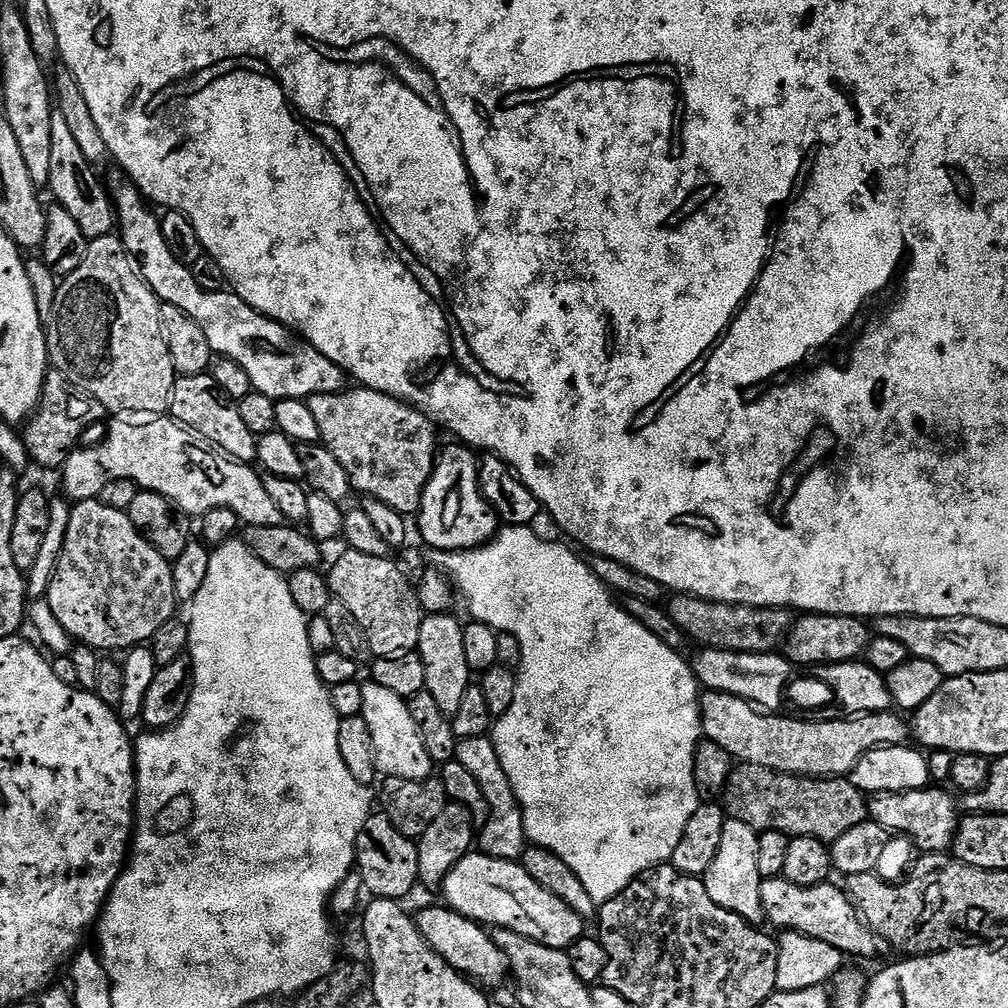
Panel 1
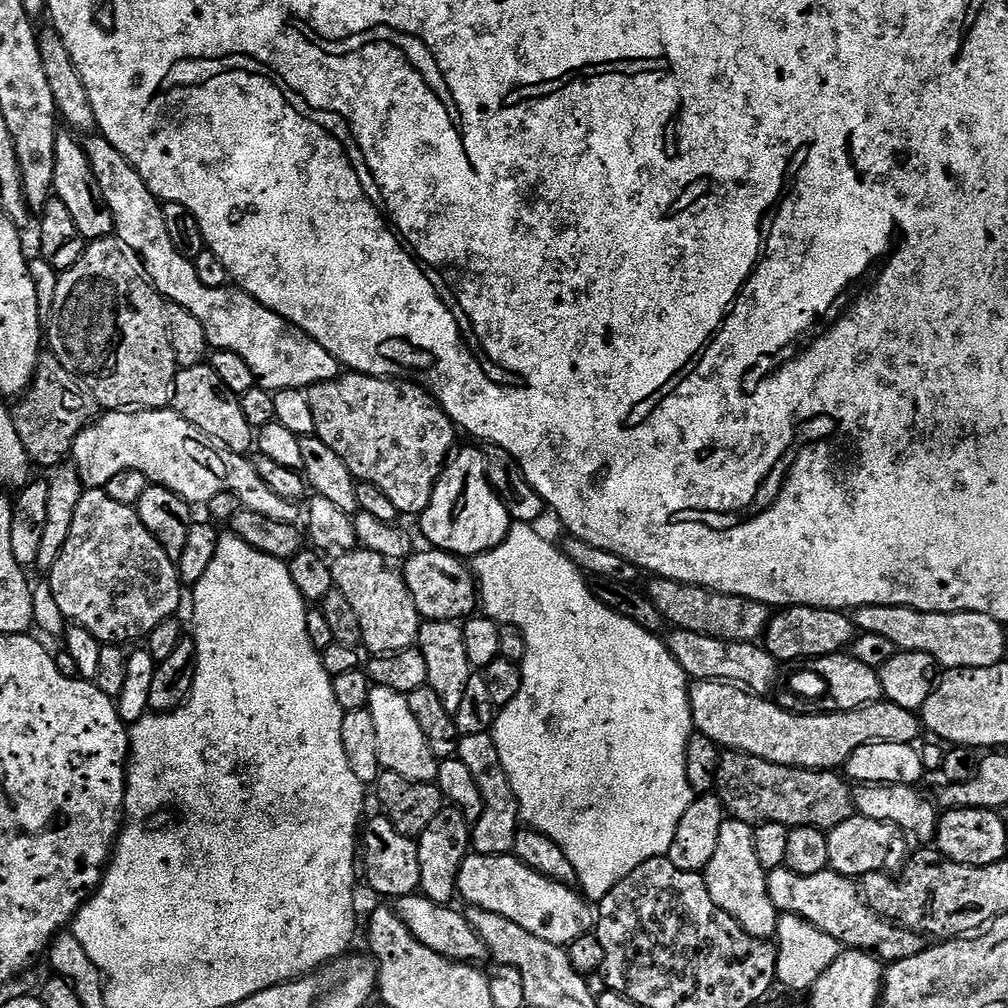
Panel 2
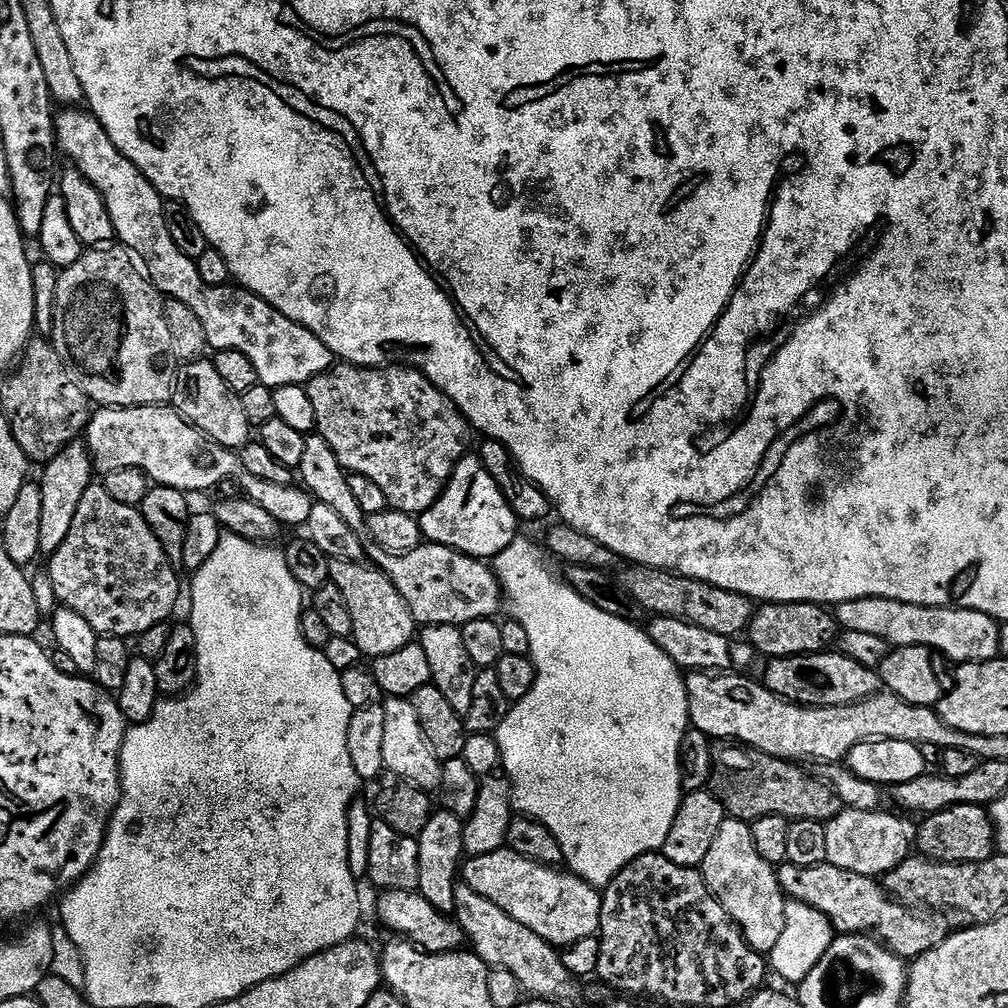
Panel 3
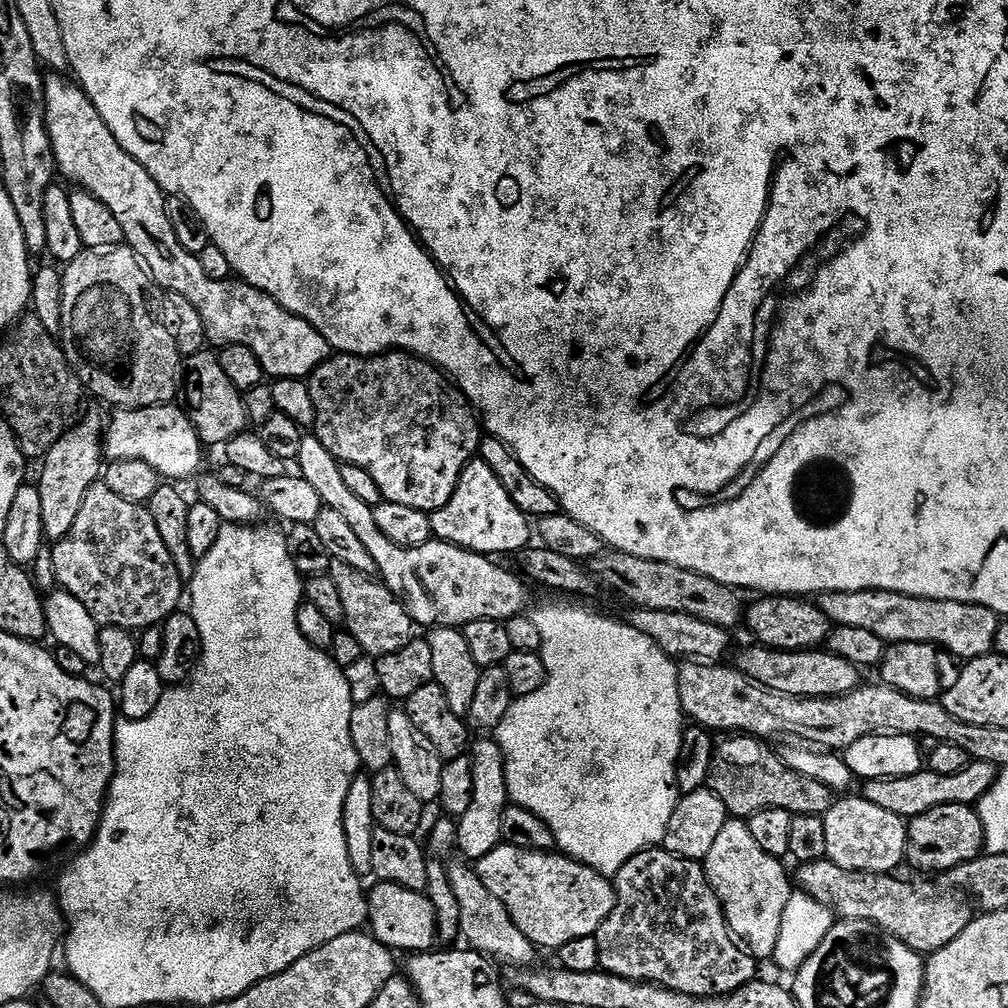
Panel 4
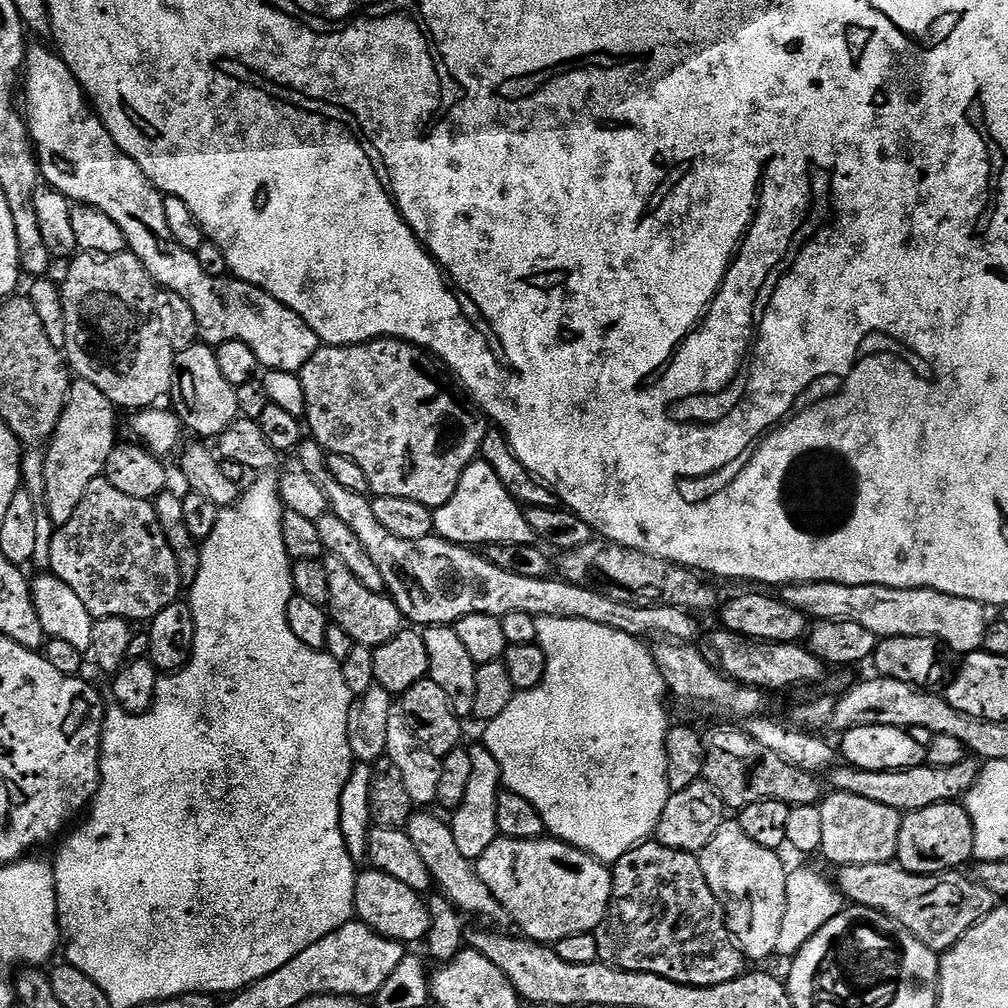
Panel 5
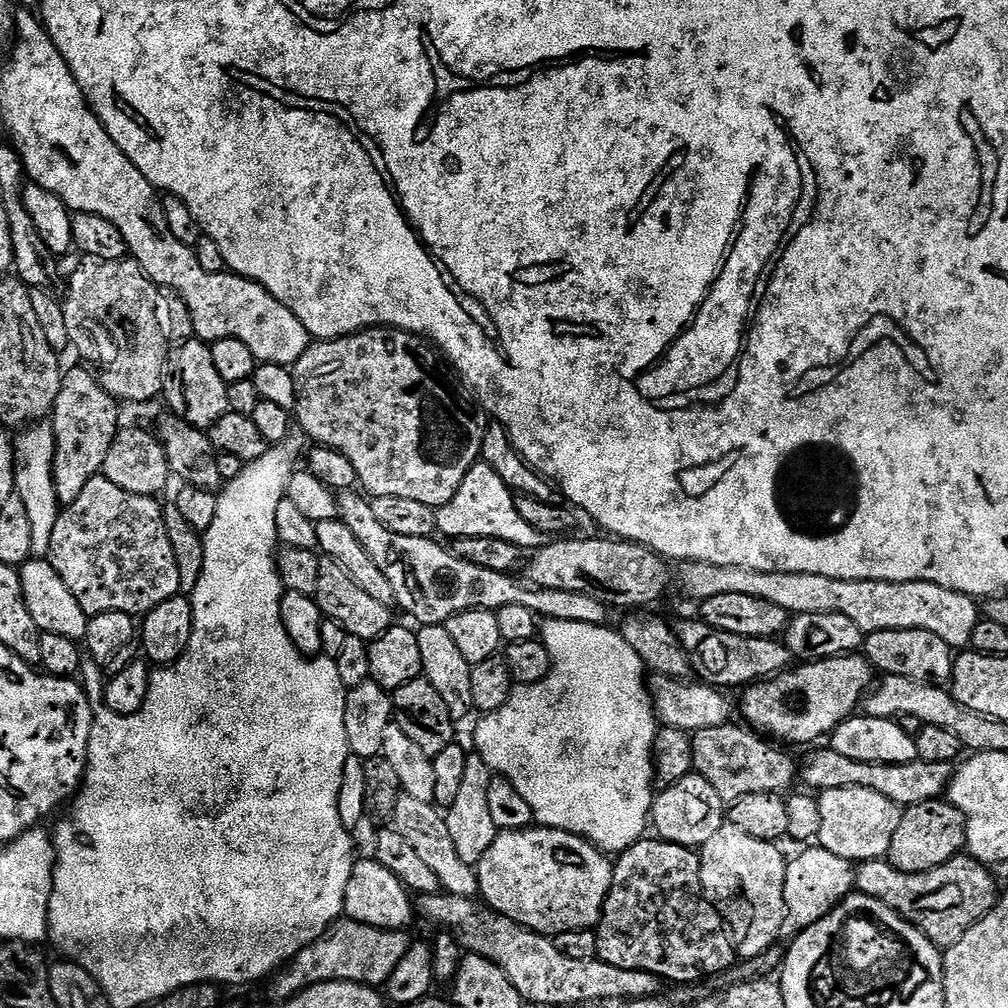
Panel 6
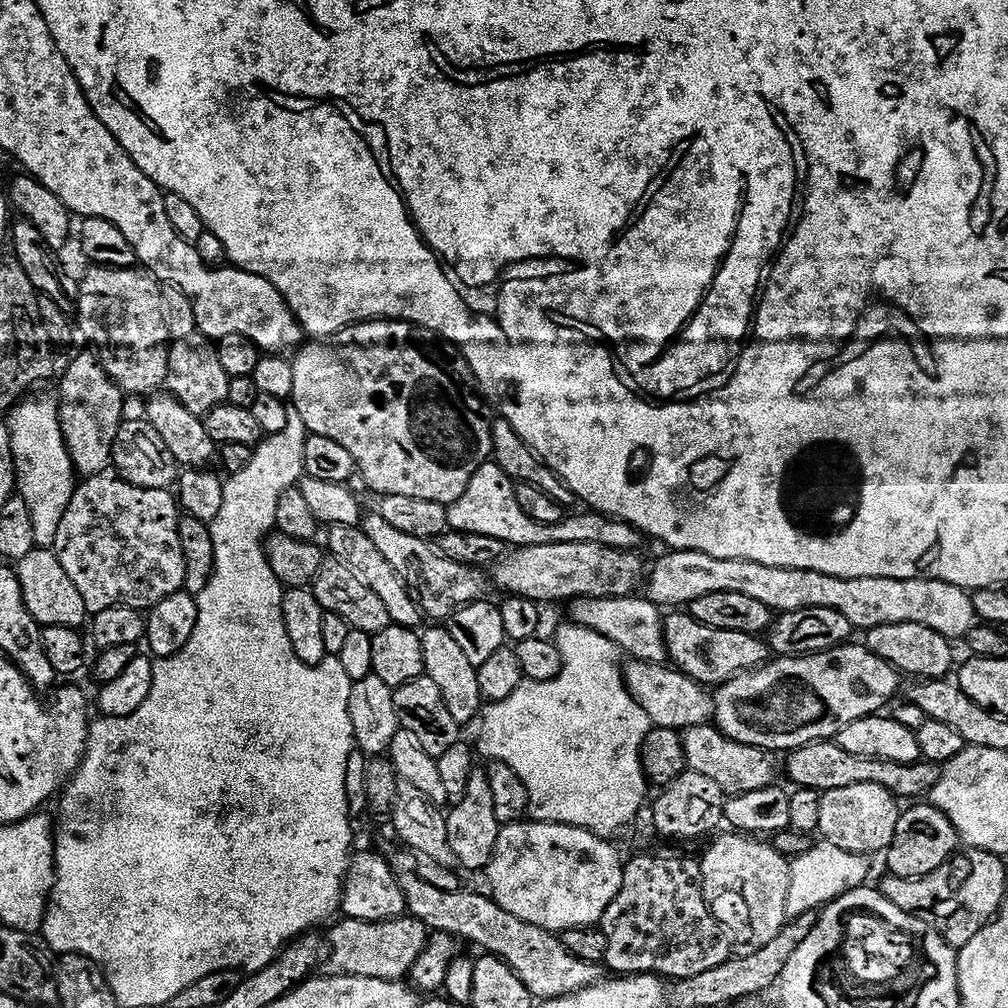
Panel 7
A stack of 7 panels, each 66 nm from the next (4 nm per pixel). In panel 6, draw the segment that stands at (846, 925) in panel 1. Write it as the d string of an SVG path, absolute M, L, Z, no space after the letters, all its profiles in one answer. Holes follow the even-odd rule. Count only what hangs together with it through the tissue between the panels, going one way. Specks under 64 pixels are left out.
M967 854L955 856L950 862L925 872L903 872L881 858L863 861L856 868L856 888L893 908L915 928L922 929L941 949L947 950L996 905L996 880L988 872L991 872L989 865Z

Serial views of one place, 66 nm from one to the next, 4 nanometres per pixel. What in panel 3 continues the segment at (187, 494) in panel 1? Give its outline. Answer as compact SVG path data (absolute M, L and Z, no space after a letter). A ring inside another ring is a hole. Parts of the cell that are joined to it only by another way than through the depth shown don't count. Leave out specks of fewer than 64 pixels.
M101 407L91 413L86 429L86 443L97 473L137 468L147 474L153 485L173 488L185 494L211 493L224 479L234 478L243 488L243 495L262 506L262 510L269 512L282 526L288 527L289 524L296 528L300 524L301 527L307 525L310 518L314 497L307 488L295 483L279 484L254 478L254 474L244 470L239 455L233 449L223 448L209 436L203 436L171 407Z

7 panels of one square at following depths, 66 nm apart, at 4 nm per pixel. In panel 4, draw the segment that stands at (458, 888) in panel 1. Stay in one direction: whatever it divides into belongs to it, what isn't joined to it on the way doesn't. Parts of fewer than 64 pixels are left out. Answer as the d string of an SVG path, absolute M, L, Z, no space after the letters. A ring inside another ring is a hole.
M501 842L490 854L475 861L474 867L482 886L506 906L518 930L540 950L555 950L574 942L574 938L595 936L616 901L609 877L555 851L522 850Z

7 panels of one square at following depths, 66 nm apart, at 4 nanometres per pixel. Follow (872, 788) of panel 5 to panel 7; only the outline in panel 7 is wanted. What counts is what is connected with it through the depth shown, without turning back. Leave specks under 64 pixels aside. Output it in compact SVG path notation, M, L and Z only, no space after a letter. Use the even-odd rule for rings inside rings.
M818 740L815 744L797 748L787 753L786 760L788 760L788 776L797 789L813 788L821 794L838 790L842 786L883 784L884 788L890 790L897 798L905 798L904 796L924 798L931 793L940 777L940 768L923 758L914 764L890 764L883 760L846 754L846 750L842 750L839 742L831 740Z

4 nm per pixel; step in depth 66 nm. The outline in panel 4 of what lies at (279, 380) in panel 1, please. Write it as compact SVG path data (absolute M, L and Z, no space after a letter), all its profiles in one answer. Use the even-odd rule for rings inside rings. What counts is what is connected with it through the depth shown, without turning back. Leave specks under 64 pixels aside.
M52 74L44 80L44 122L52 143L55 171L59 175L61 172L69 180L69 185L76 184L72 186L98 198L98 202L118 218L124 244L133 248L136 257L144 263L152 275L153 285L165 293L182 294L182 298L198 310L209 345L237 344L246 346L246 350L254 350L254 358L262 362L268 378L299 380L311 376L312 371L330 355L326 338L322 338L310 322L298 318L274 298L243 280L206 278L200 257L178 246L170 218L166 218L166 194L158 182L150 178L133 156L126 154L79 83L64 79L68 78Z

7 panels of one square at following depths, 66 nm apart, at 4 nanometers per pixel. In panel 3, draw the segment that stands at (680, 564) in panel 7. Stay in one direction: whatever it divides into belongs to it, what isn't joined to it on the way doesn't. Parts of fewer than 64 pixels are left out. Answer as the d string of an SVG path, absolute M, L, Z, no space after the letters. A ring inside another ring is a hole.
M858 598L835 605L836 623L845 632L858 630L862 634L875 634L892 648L902 646L926 646L933 653L953 660L953 665L973 664L983 660L995 660L1000 656L998 634L1000 624L992 616L978 610L965 608L935 608L914 606L910 602L894 602L890 598Z

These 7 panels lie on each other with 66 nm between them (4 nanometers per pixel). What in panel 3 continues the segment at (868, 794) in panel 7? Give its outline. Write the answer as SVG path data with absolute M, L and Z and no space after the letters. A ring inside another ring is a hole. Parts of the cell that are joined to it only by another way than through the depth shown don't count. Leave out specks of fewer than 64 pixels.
M845 807L834 819L824 824L827 841L827 863L854 874L883 878L910 855L910 828L892 812L858 810Z

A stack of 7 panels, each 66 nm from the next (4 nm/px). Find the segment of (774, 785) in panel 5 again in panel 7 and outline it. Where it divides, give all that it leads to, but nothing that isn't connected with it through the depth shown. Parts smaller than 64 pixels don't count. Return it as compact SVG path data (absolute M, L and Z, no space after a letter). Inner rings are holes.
M711 723L685 728L682 735L688 768L698 774L706 774L706 778L718 782L718 786L729 797L750 794L750 790L773 787L775 780L772 779L776 776L776 764L772 760L775 759L765 749L731 740L730 737L723 736L719 728Z

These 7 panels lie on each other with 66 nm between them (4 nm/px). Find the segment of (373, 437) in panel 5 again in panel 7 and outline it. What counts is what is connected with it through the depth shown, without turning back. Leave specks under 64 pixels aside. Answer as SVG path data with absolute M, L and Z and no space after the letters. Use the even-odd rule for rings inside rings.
M383 318L361 320L350 325L349 328L342 329L341 332L334 333L333 336L316 338L308 343L305 343L291 357L292 369L294 370L294 390L290 404L302 418L309 433L322 438L331 438L345 450L350 450L350 458L356 460L359 475L368 483L369 489L373 493L376 491L376 494L380 496L402 494L405 498L426 498L426 502L438 502L445 506L454 503L458 498L462 498L466 486L470 486L470 478L474 478L478 469L493 459L493 417L488 416L489 409L486 407L485 401L481 399L477 389L470 383L468 363L463 354L460 353L459 347L449 340L442 339L437 332L431 332L417 324L411 324L405 320L386 320Z

